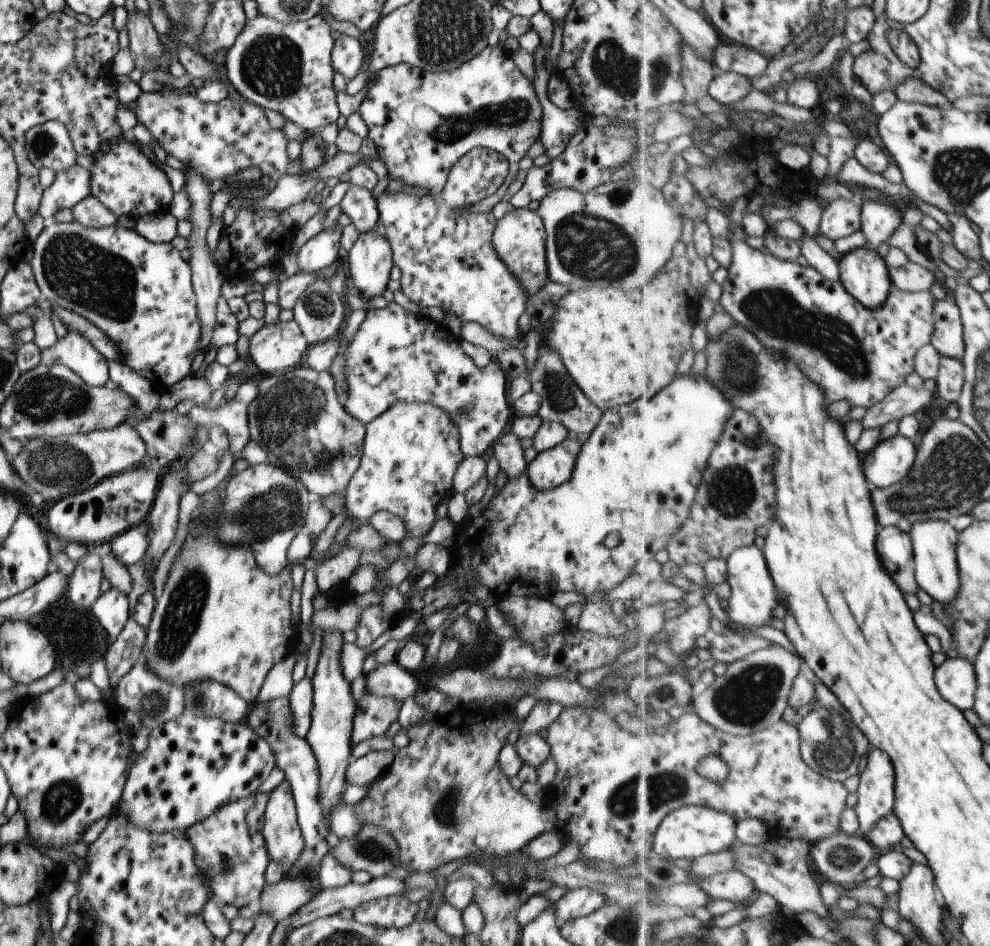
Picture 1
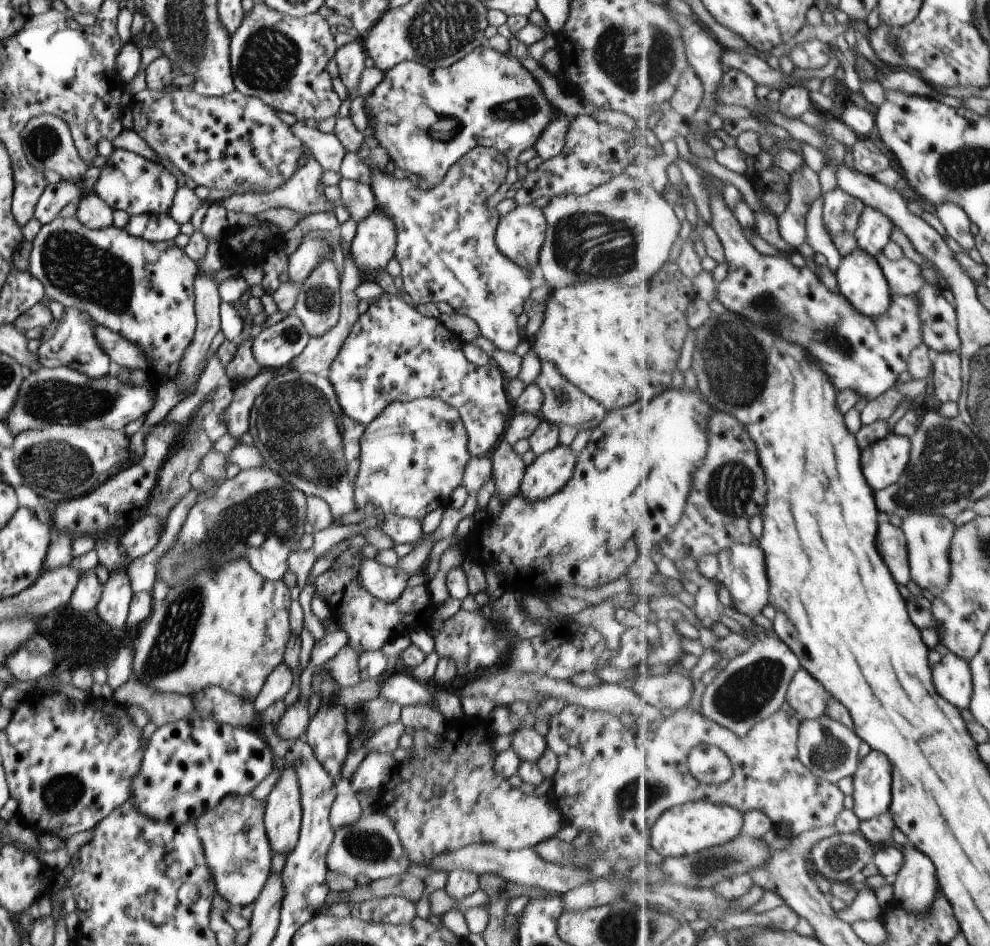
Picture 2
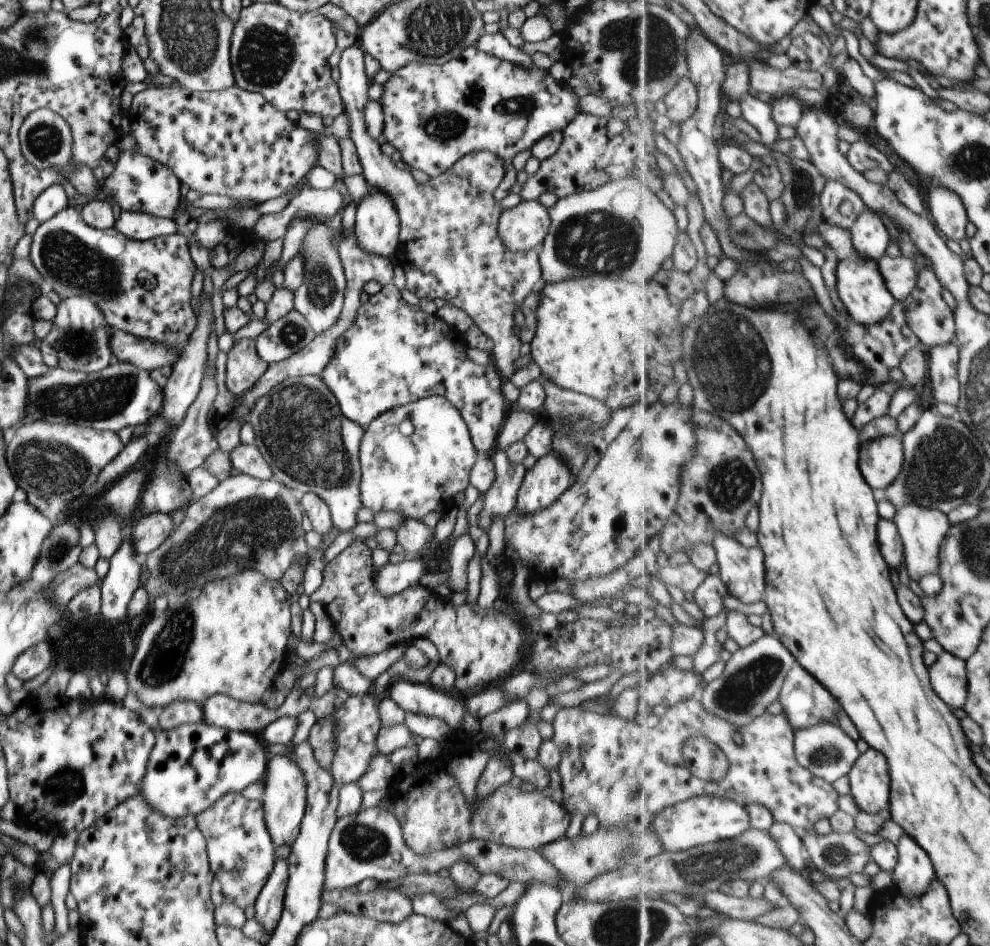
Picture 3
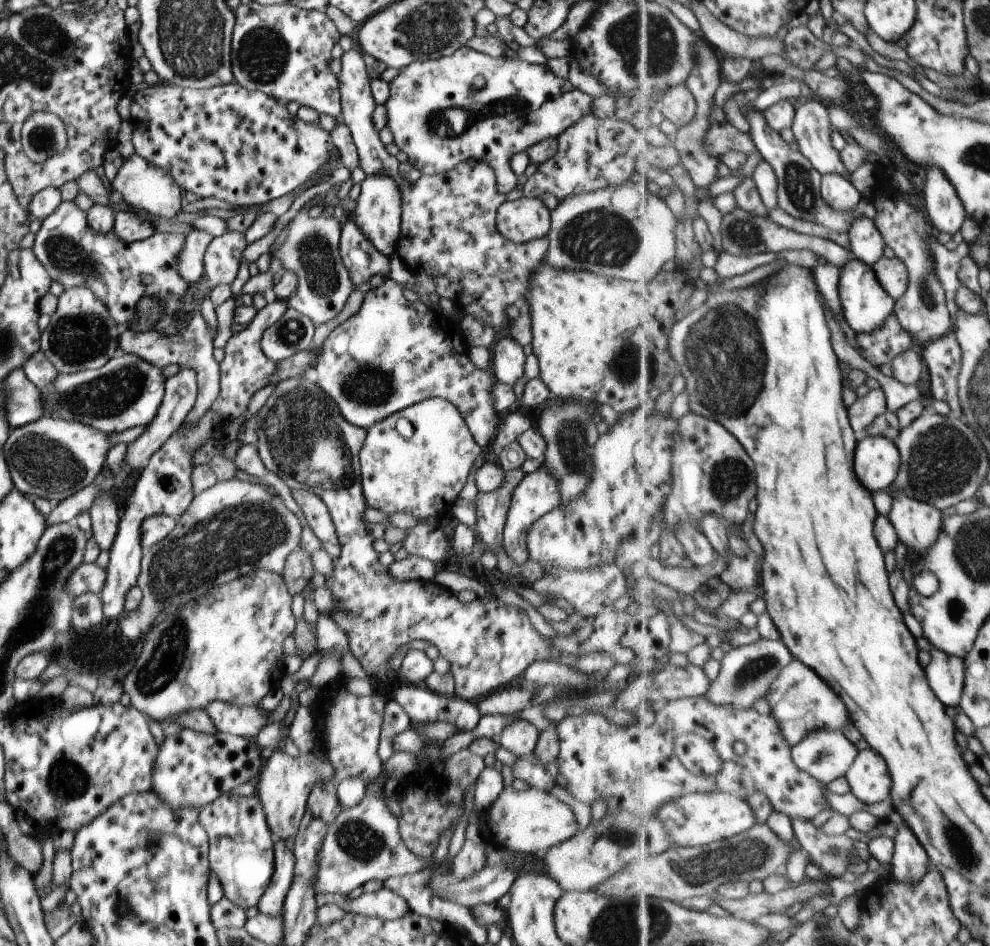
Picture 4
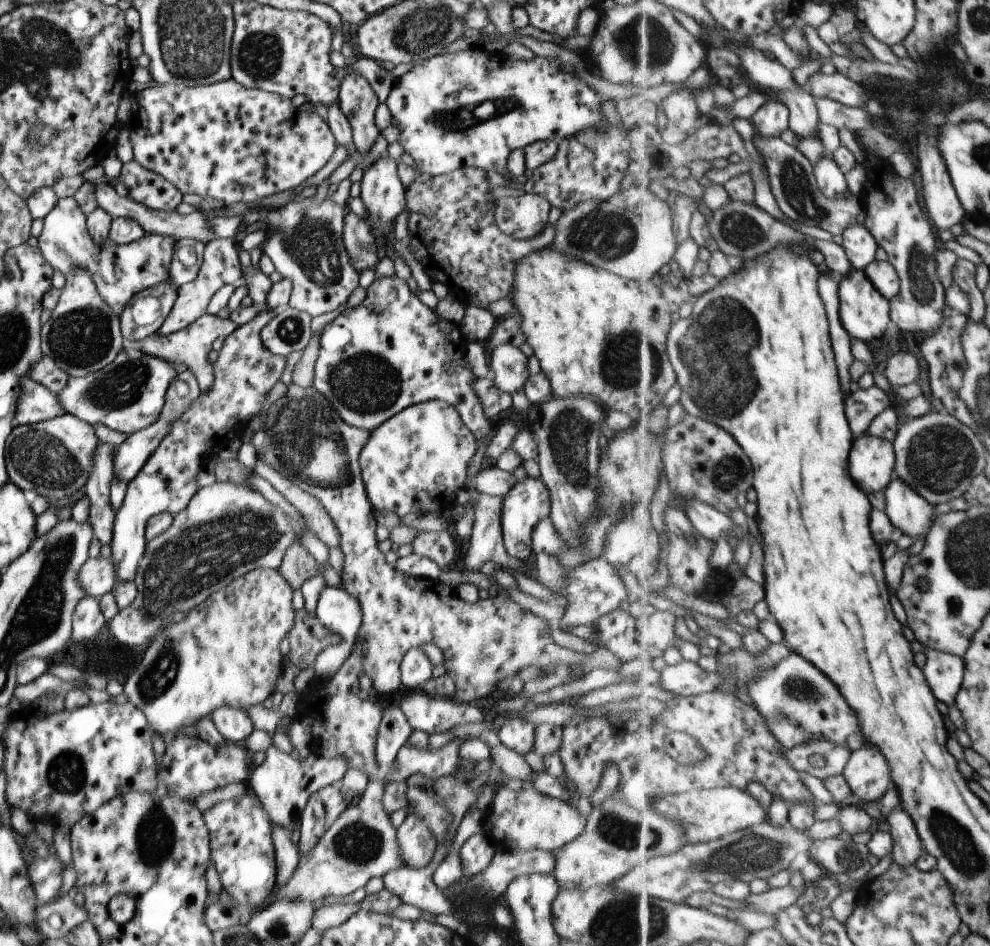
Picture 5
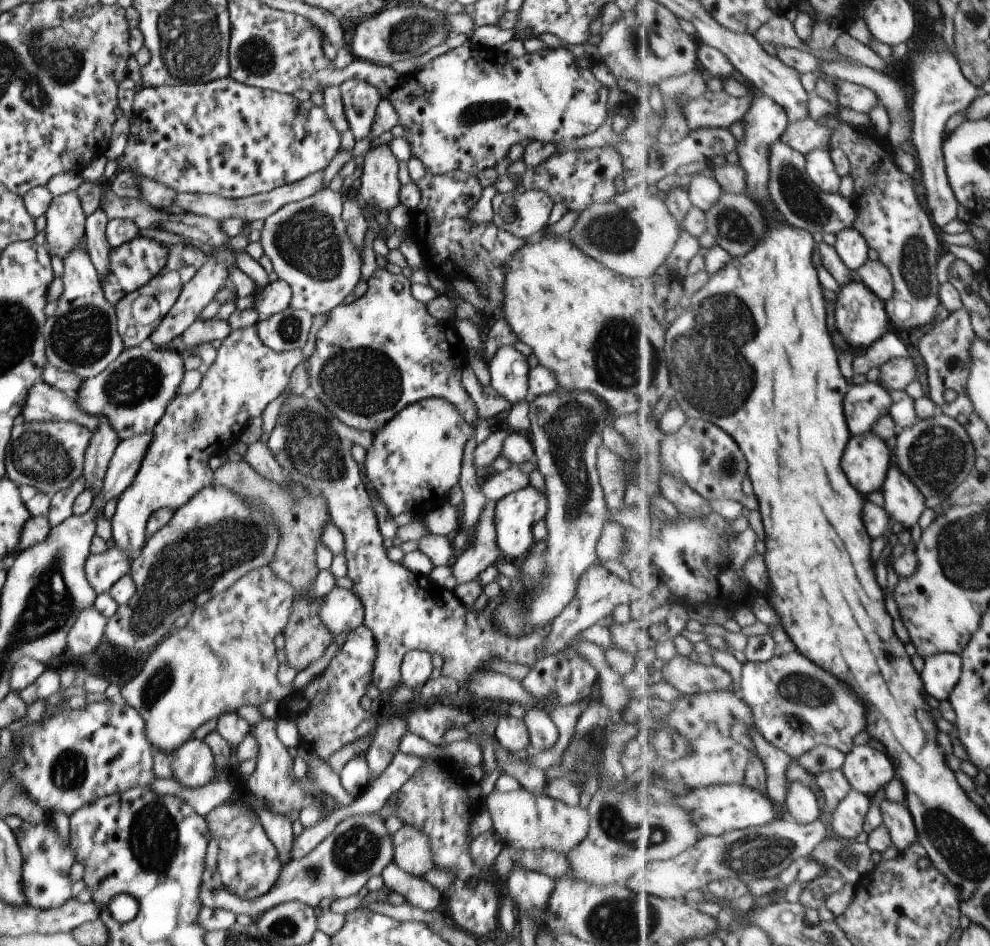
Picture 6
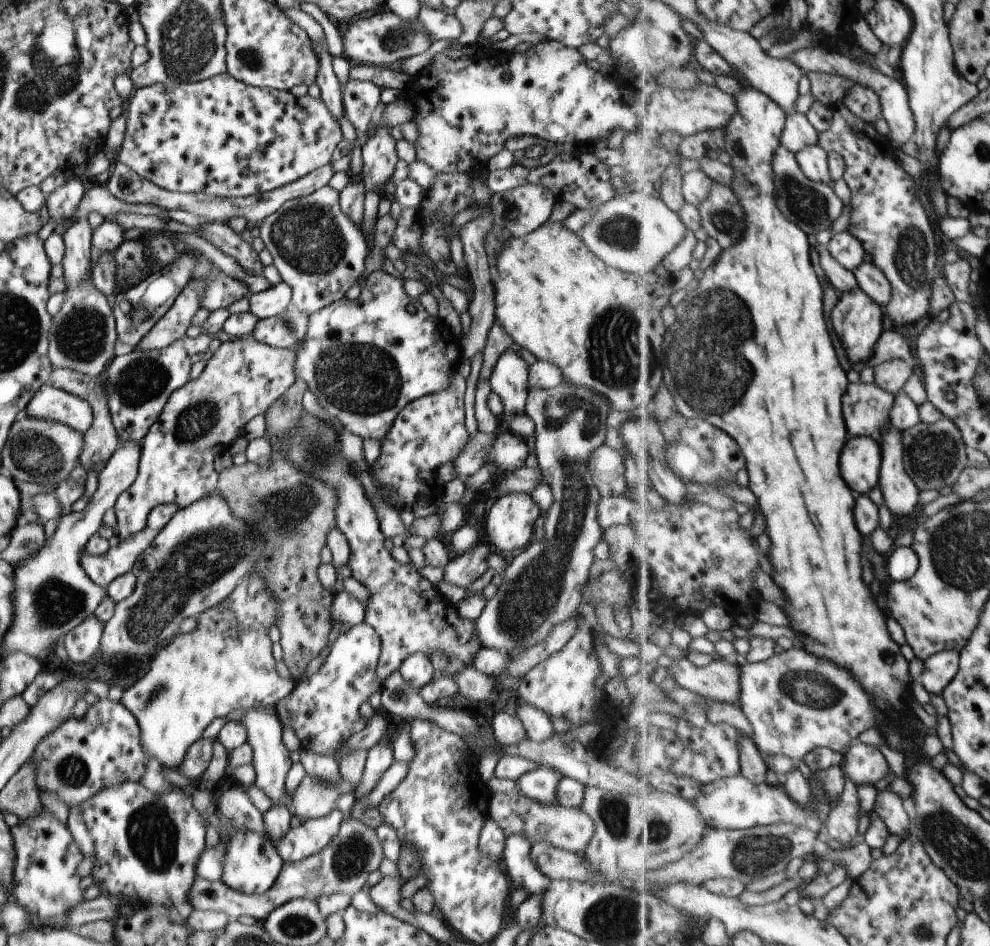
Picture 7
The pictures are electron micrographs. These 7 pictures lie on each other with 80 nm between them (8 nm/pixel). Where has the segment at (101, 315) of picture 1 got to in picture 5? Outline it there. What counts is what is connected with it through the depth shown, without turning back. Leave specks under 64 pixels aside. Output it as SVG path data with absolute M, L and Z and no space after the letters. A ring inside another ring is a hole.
M73 197L58 199L55 206L42 218L42 229L39 231L36 239L36 247L39 249L41 256L47 261L47 264L53 271L57 270L64 278L69 277L78 269L87 271L101 300L107 304L115 316L119 316L122 313L128 300L134 294L170 280L169 263L174 252L174 239L168 236L144 234L141 238L129 244L116 245L107 238L102 242L102 245L96 245L88 235L86 216L81 212Z

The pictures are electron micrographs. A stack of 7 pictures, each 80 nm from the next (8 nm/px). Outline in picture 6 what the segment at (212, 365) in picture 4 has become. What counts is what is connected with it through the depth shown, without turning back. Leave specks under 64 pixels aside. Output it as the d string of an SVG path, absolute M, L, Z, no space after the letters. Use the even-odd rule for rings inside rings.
M216 317L208 319L195 319L178 337L173 338L170 344L163 345L162 348L171 348L178 355L186 358L194 354L199 343L211 344L215 339L224 339L229 333L230 324L226 320Z

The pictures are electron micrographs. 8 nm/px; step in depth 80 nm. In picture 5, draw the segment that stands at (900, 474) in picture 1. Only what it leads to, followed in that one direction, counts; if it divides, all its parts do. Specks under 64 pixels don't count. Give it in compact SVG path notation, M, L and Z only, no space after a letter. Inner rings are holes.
M867 432L855 440L851 452L851 476L867 488L867 492L881 492L895 479L898 456L894 443Z

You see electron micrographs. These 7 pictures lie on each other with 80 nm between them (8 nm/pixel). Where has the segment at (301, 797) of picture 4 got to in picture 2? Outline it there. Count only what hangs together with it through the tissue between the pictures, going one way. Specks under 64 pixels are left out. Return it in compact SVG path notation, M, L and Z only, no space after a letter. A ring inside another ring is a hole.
M279 767L280 775L264 798L263 824L271 849L281 856L295 848L300 827L300 800L293 769Z

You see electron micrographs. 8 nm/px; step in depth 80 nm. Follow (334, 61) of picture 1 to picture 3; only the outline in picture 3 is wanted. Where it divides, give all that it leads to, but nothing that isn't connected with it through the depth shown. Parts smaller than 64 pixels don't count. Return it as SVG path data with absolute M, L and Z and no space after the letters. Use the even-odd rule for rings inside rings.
M350 45L339 52L337 82L338 95L342 102L343 112L347 115L351 142L358 156L362 176L368 185L388 195L394 206L399 221L398 245L393 257L402 268L405 286L419 300L435 300L441 298L446 303L462 310L475 326L492 342L491 362L502 379L510 378L515 372L513 361L519 356L521 344L517 336L517 327L513 323L513 313L522 310L523 299L533 290L533 284L539 280L540 266L538 252L541 245L526 253L508 251L497 236L496 226L500 215L499 203L493 198L493 191L504 175L502 160L486 150L471 151L469 155L456 160L451 168L443 174L429 179L425 186L415 183L407 168L398 169L390 158L383 154L384 150L367 132L364 121L364 106L369 99L371 87L363 69L364 52L356 45Z

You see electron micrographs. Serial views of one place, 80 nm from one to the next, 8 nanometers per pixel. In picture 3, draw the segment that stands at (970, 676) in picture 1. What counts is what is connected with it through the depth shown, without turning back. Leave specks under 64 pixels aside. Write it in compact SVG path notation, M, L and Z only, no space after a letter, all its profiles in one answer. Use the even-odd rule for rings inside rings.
M946 651L931 665L931 680L935 692L952 709L963 709L970 695L970 679L966 660Z

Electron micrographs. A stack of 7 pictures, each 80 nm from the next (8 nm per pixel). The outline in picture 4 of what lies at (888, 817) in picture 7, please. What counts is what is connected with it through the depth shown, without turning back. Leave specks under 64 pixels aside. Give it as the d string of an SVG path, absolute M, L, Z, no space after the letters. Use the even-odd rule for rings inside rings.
M898 821L891 877L902 883L920 883L929 872L930 856L908 824Z

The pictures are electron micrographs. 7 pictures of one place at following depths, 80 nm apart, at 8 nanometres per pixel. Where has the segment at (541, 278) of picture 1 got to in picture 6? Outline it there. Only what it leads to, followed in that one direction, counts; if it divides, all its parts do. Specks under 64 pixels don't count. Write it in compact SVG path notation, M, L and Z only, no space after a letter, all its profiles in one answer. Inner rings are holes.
M543 191L498 192L492 198L492 221L501 231L525 239L546 227L551 206L553 203Z

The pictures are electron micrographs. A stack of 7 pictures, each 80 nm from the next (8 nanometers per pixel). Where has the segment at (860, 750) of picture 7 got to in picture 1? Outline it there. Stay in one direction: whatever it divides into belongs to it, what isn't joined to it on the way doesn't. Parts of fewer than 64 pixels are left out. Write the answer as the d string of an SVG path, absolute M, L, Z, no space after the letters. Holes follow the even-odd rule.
M871 750L867 754L867 764L861 773L856 811L861 832L868 834L877 823L893 812L896 801L895 768L887 752Z

